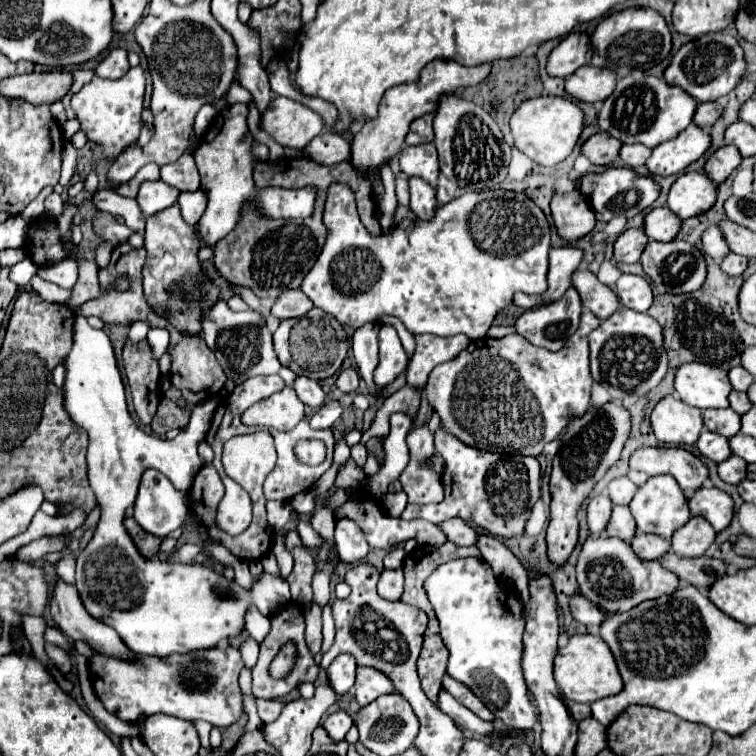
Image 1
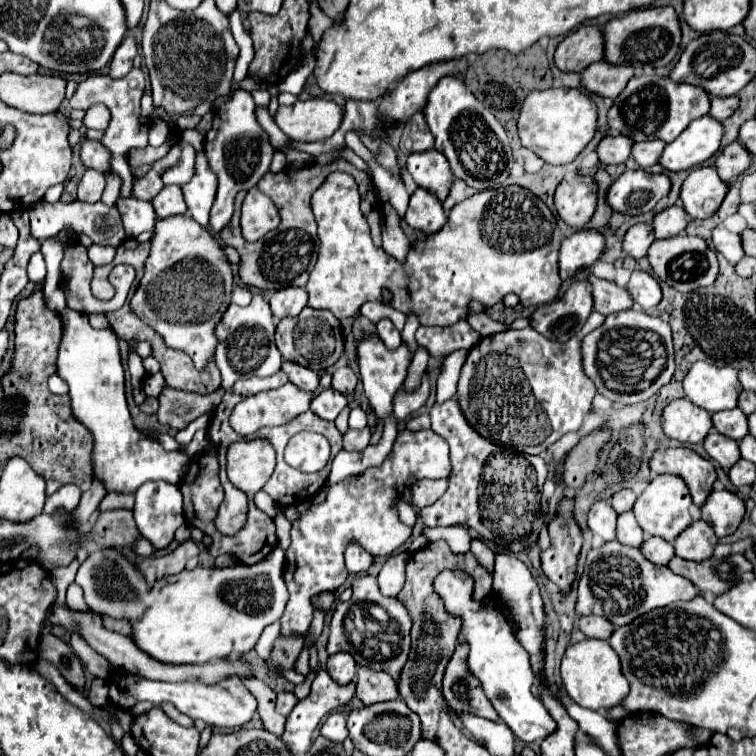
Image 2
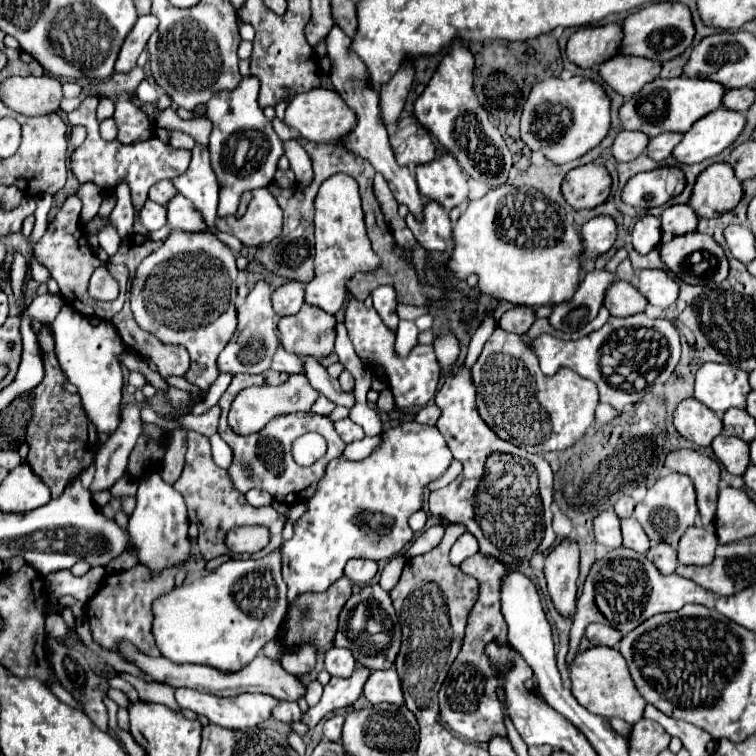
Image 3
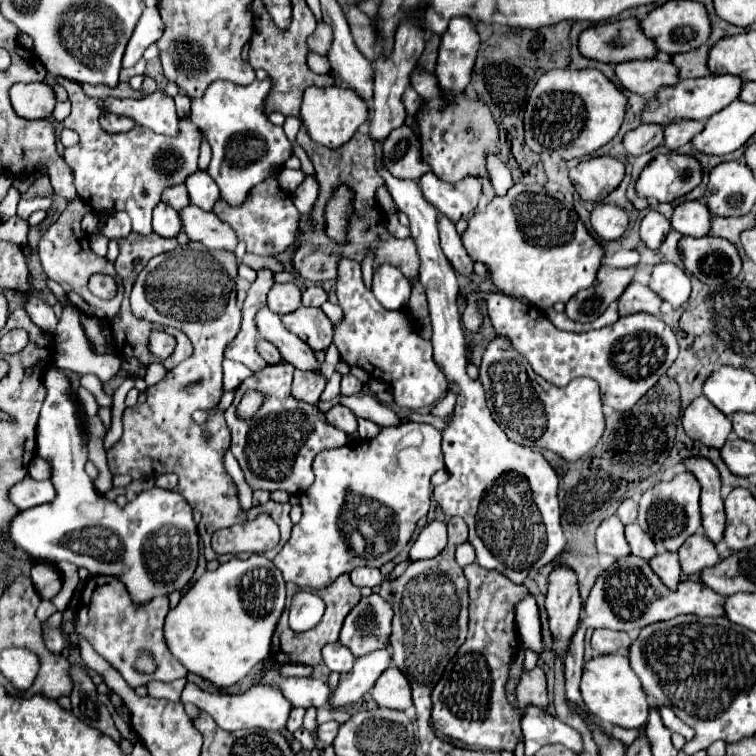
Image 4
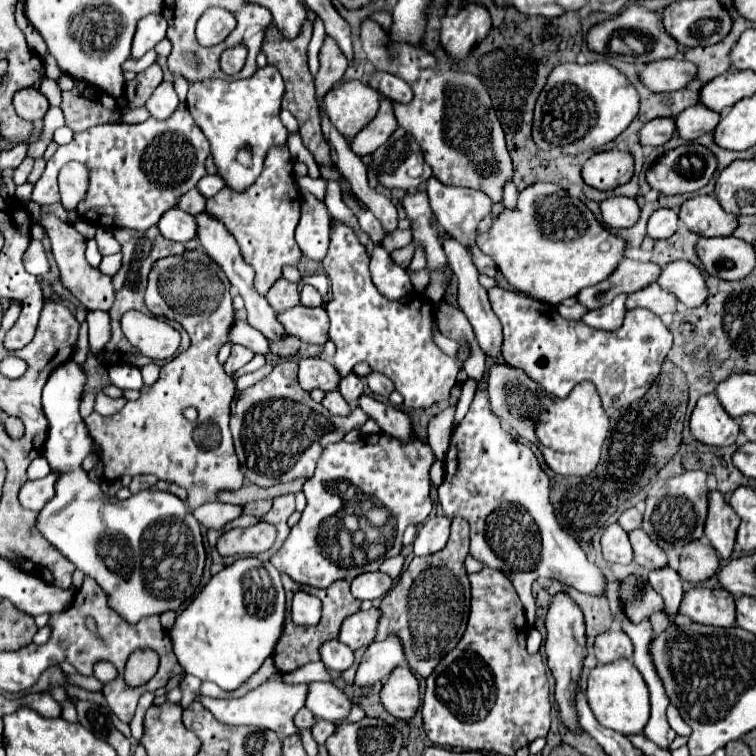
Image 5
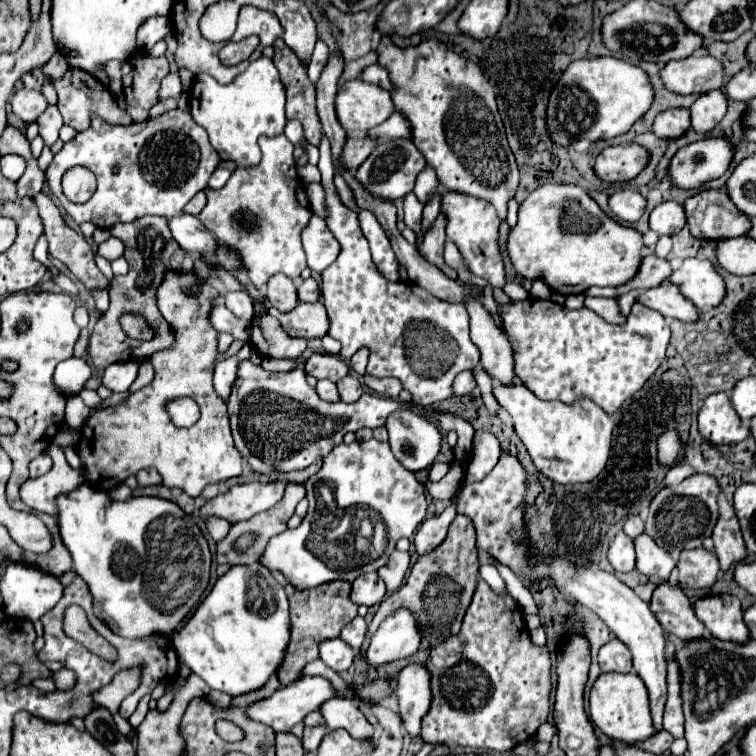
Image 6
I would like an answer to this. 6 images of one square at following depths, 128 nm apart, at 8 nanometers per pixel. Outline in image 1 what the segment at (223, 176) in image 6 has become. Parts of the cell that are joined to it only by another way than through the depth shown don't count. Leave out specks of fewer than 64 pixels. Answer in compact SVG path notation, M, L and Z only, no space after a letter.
M198 188L194 192L182 192L180 198L178 198L178 204L182 208L182 218L188 222L188 224L198 224L198 220L202 218L204 210L206 210L206 194L204 194L204 188Z

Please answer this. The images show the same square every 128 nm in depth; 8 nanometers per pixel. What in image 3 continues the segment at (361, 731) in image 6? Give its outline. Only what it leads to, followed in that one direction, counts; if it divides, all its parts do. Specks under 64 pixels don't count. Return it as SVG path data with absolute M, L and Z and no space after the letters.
M120 644L120 652L126 656L126 658L132 658L132 662L144 670L146 674L150 674L152 678L156 678L158 682L164 682L164 684L170 684L172 688L196 688L200 692L206 692L206 694L214 694L214 696L238 696L238 694L244 694L244 692L262 692L262 694L272 694L276 696L278 700L300 700L306 696L306 686L304 682L286 672L280 664L280 660L274 660L274 658L268 658L264 654L256 656L246 668L242 668L240 672L234 672L234 674L222 674L222 672L216 672L214 668L208 668L208 666L200 666L200 664L176 664L176 662L170 662L168 658L150 658L150 656L144 656L142 652L136 652L136 648L132 648L132 644Z

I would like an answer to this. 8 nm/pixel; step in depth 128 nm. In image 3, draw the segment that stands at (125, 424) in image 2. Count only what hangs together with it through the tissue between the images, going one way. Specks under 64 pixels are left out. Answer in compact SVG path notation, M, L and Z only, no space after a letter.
M64 304L56 316L56 320L50 324L52 338L54 338L54 352L60 362L60 368L64 370L68 382L78 386L84 410L96 430L112 434L120 424L120 400L122 400L122 368L118 362L120 352L124 350L124 344L112 326L112 322L100 322L98 326L92 326L80 312L76 312L72 306Z

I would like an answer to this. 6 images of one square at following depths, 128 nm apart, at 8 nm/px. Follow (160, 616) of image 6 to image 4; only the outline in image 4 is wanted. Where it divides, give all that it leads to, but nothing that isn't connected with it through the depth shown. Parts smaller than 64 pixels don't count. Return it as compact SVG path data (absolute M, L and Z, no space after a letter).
M52 366L46 372L44 384L46 384L46 398L40 410L38 430L36 430L36 444L38 444L36 452L38 456L46 458L52 468L52 484L56 488L56 498L48 504L28 508L20 512L16 520L12 520L10 536L14 544L26 550L36 562L66 560L80 568L86 568L90 574L106 574L106 576L118 578L126 586L132 602L138 608L148 604L156 596L164 596L174 590L184 590L198 566L198 530L192 518L190 504L178 492L170 492L158 486L144 490L140 496L130 500L124 508L120 508L116 502L110 502L106 496L98 494L90 476L84 472L84 464L88 460L88 438L82 430L80 412L76 406L78 402L72 400L72 394L74 394L72 384L64 374L64 370L56 366Z

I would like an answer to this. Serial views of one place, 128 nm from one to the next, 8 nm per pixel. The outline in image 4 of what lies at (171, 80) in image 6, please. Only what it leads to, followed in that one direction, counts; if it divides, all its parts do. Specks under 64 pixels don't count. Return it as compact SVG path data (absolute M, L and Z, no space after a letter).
M156 90L146 98L106 98L106 112L122 114L134 118L138 124L152 128L158 134L176 136L178 132L178 116L174 98L166 96L164 90Z

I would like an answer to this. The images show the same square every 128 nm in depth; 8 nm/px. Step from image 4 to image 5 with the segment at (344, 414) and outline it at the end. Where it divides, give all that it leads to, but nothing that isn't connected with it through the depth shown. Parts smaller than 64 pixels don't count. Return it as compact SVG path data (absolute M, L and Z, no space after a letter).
M338 390L326 392L326 394L324 394L324 400L322 400L322 406L326 406L332 414L338 414L338 416L348 414L348 412L352 410L352 408L350 408L350 404L340 396L340 392L338 392Z

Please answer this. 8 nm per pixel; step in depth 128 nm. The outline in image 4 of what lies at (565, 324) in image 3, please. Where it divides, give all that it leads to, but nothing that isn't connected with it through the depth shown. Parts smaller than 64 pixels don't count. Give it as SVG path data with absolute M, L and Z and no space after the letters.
M602 266L592 288L580 290L566 304L566 314L578 322L592 322L600 316L614 300L622 296L626 286L632 282L636 268L612 268Z

